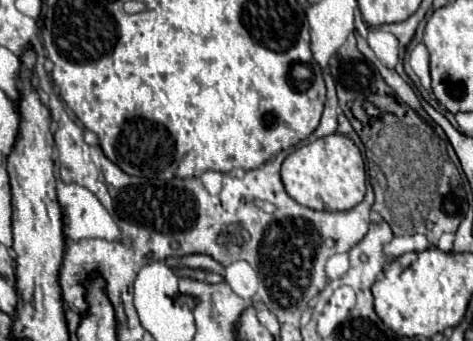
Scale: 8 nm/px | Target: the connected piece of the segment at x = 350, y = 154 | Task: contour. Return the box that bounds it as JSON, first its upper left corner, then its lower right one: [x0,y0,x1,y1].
[281,133,367,211]

